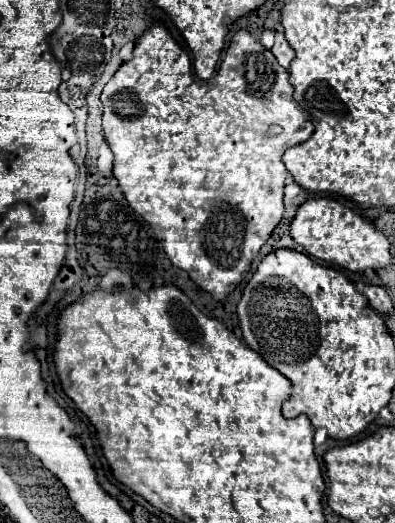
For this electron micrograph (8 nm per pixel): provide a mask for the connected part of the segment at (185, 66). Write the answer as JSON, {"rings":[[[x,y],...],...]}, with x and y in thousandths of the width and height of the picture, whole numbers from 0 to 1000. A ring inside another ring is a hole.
{"rings":[[[397,40],[372,59],[362,59],[352,67],[352,75],[342,78],[337,109],[327,117],[316,117],[296,132],[296,140],[281,147],[281,155],[266,163],[266,170],[256,178],[256,197],[261,197],[266,266],[276,270],[281,289],[291,296],[286,335],[296,338],[301,361],[311,365],[327,396],[387,434],[392,453],[413,465],[413,476],[428,488],[438,507],[473,518],[478,530],[514,556],[534,560],[544,572],[570,572],[595,553],[595,545],[610,541],[615,530],[630,522],[635,503],[651,491],[656,476],[666,472],[666,465],[681,457],[681,449],[691,446],[691,438],[701,434],[701,426],[716,415],[716,361],[722,361],[727,323],[722,323],[711,300],[716,300],[722,285],[782,266],[782,258],[792,254],[792,235],[787,235],[782,216],[757,197],[747,197],[747,189],[742,189],[742,166],[732,159],[732,136],[711,132],[696,105],[681,94],[671,94],[625,55],[605,55],[590,67],[590,75],[585,75],[585,82],[580,82],[580,90],[559,113],[549,143],[539,143],[529,155],[509,155],[484,136],[484,113],[478,113],[473,98],[438,75],[438,67],[418,52],[418,44]]]}

